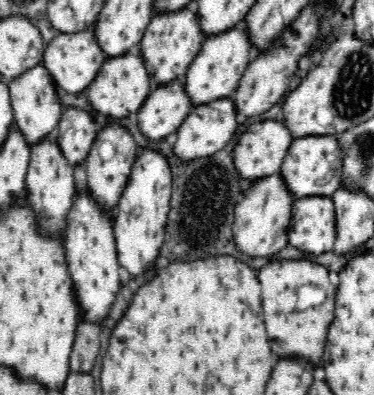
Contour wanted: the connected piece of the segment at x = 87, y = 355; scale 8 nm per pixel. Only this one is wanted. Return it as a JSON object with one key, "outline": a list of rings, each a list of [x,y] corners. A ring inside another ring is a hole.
{"outline":[[[79,321],[77,325],[79,329],[79,335],[75,339],[74,351],[70,357],[70,371],[77,374],[89,375],[97,363],[97,355],[99,355],[99,327],[91,327],[91,324],[85,325],[85,323]]]}

